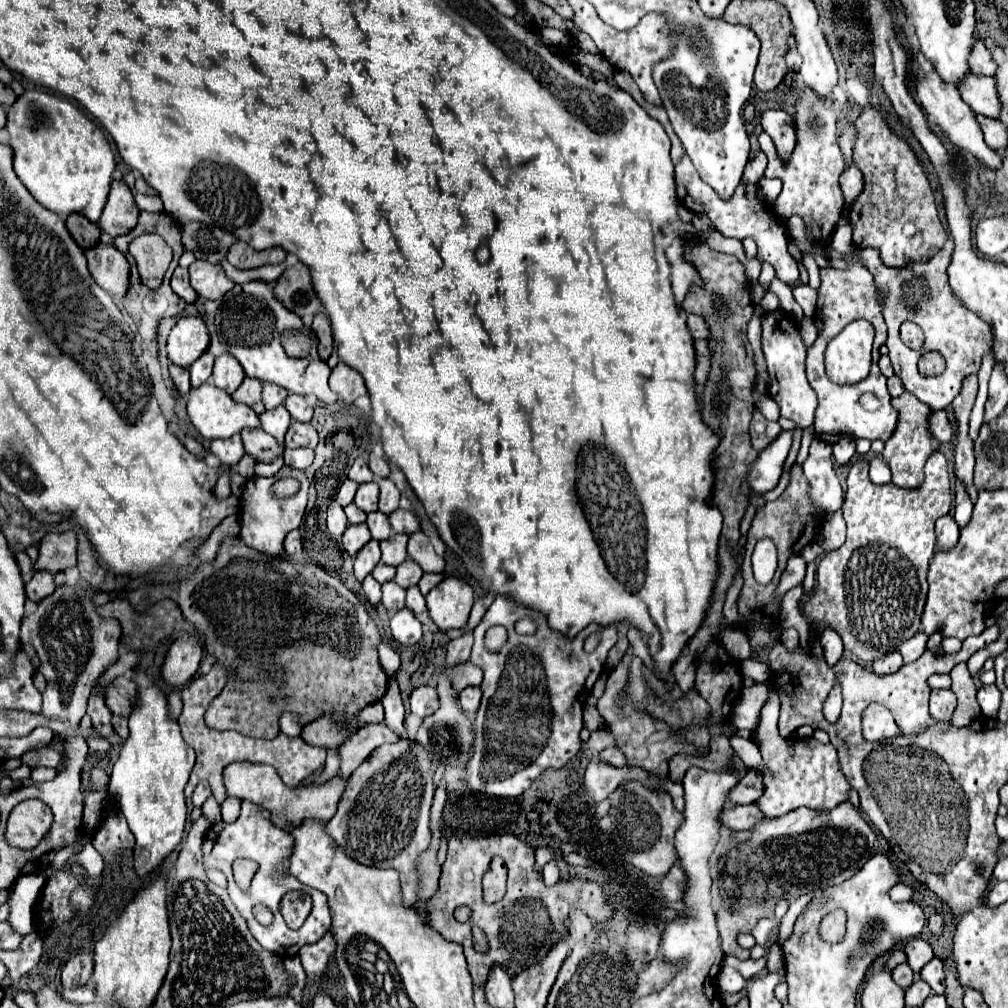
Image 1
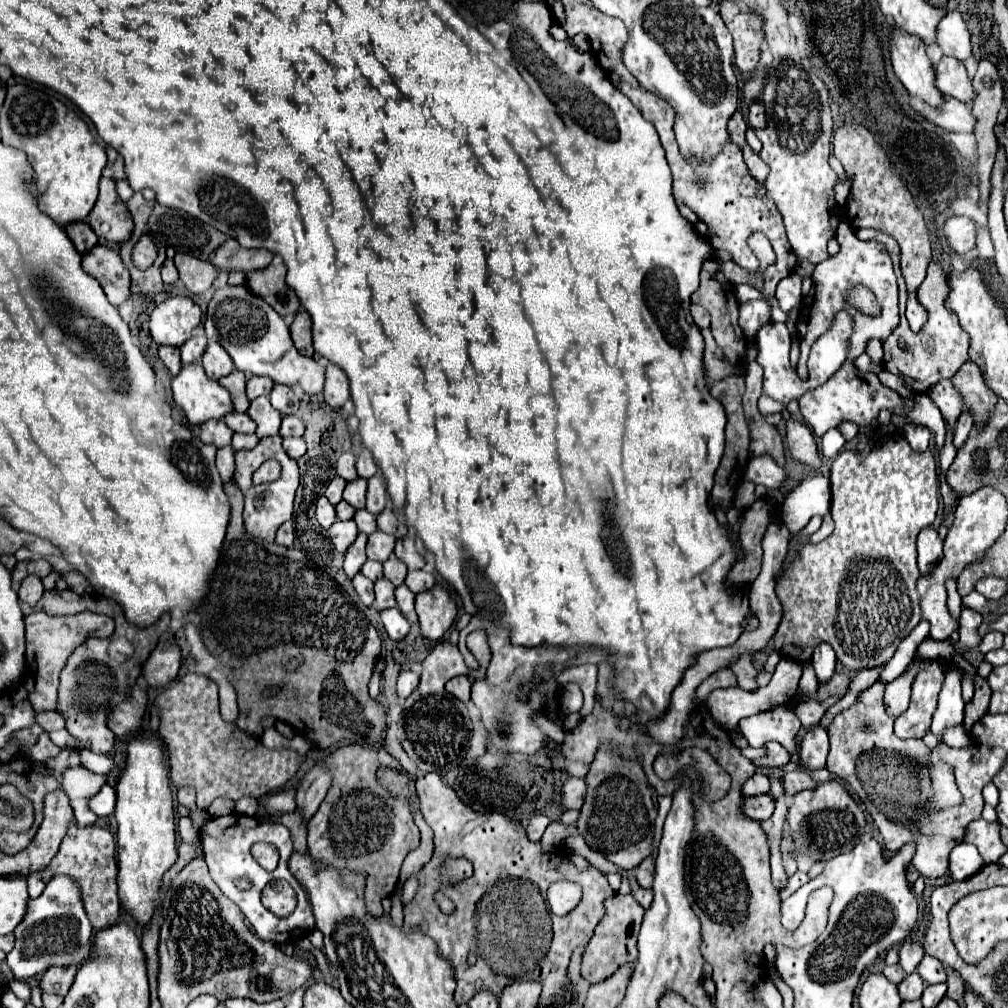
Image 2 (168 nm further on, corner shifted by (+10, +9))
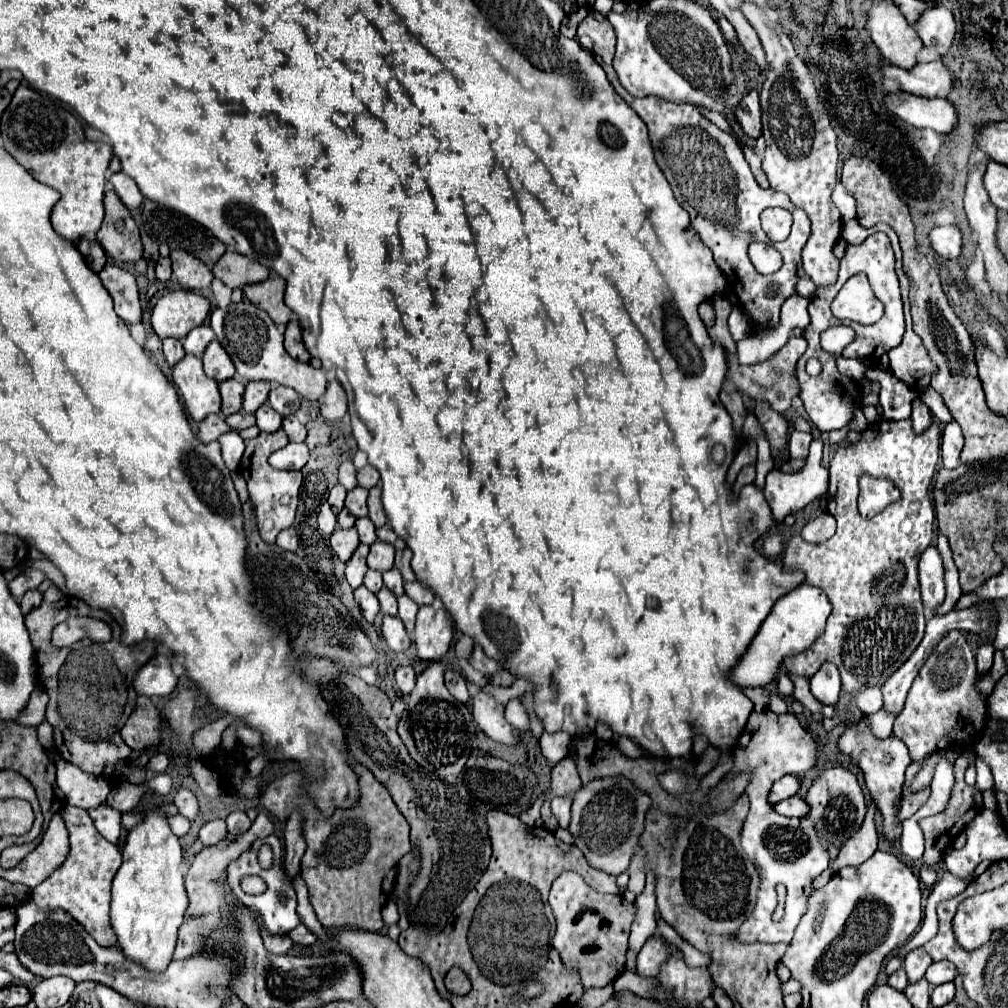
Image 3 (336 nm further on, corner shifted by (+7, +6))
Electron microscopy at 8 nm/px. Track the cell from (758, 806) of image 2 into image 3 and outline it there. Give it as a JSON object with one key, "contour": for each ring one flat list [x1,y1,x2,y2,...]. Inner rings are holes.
{"contour":[[789,797,789,799,785,799,785,801,779,801,779,803,775,803,773,805,773,811,775,813,781,813,781,815,785,815,785,817,803,817,807,811,809,811,809,807,807,807,807,803,801,799,801,797]]}

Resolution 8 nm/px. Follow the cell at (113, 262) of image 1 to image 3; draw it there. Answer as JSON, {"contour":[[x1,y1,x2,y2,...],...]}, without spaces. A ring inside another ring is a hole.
{"contour":[[107,263,105,269,99,273,103,287,109,291,115,303,115,313,125,323,137,323,141,321,141,305,139,305,139,291,135,283,135,275]]}

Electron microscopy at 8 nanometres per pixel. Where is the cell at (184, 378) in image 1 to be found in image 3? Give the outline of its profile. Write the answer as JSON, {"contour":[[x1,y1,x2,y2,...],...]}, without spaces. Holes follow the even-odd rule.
{"contour":[[165,339,163,341,163,355,167,359,167,363,173,367,177,365,177,361,181,361,185,357,185,351,183,351,183,345,179,339]]}

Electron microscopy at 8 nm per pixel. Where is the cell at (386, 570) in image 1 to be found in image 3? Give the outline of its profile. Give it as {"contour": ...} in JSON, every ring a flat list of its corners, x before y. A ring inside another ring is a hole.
{"contour":[[369,569,367,571,367,575,365,575,365,587,367,589,371,589,373,593,377,593,381,587,383,587,383,579,381,579,381,573,377,573,377,571,373,571,373,569]]}

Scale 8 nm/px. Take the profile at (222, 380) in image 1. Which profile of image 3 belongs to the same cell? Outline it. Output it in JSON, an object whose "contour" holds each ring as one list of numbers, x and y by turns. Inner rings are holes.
{"contour":[[211,341,209,347,205,349,203,367,205,367,205,373,215,381,225,381,235,375,235,367,233,367,231,357,217,341]]}

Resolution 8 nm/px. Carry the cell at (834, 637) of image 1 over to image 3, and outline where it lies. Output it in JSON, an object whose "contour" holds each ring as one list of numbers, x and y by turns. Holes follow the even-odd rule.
{"contour":[[825,661,825,665,821,665,821,669,811,677,811,693,823,705,835,705,839,699,839,691,841,691,841,677,837,673,837,667]]}

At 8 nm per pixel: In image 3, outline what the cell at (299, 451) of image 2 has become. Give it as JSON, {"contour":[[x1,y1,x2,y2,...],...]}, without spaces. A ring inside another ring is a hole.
{"contour":[[289,443,287,447,275,451,269,457,269,463,275,469,303,469,309,459,309,449,305,443]]}

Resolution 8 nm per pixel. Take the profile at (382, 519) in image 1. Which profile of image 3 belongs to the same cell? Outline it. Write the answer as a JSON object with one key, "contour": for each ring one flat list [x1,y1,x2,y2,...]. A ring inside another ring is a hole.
{"contour":[[367,517,357,519,357,521,355,521,355,527,357,527,357,531,359,531,361,543,371,545,371,543,377,541,377,537,375,537,375,525,371,523,371,519,367,519]]}

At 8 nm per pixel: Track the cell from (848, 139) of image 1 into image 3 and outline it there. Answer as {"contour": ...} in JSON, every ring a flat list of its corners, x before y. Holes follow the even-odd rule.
{"contour":[[840,180,836,183,832,199,836,207,839,209,844,223,856,217,855,198,846,191]]}

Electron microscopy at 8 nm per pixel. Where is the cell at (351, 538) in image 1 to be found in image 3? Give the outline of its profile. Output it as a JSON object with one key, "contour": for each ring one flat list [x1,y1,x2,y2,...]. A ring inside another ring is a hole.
{"contour":[[337,527,333,531,333,535,329,537,329,543,331,543,331,549,335,551,335,555,341,559,341,561,347,561,353,551,357,549,359,545,359,537,357,537,357,529,351,527,351,529,341,529]]}

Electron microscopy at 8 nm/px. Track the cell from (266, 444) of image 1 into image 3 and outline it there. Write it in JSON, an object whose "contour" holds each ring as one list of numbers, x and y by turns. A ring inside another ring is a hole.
{"contour":[[239,411,239,413,233,413,229,417,225,417,225,423,235,429,235,431,241,431,245,427,253,427,255,425,255,415,251,413,245,413,245,411]]}

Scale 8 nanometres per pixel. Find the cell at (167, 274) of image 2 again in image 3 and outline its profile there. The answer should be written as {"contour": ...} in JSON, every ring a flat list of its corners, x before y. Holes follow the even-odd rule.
{"contour":[[161,257,159,263,157,263,157,267,155,267,155,273,157,273,159,281,169,281,171,279,171,259]]}

